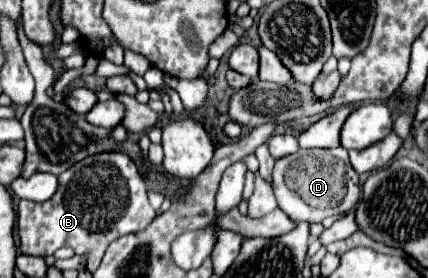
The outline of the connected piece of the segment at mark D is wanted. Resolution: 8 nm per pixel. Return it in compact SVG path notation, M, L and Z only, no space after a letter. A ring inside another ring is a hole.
M338 146L330 150L298 150L292 156L284 156L276 160L272 170L272 188L278 200L278 208L288 214L292 222L322 222L328 216L354 210L360 198L360 180L348 160L348 150ZM294 168L294 170L292 170ZM294 176L294 182L292 182ZM344 196L344 204L342 204Z

